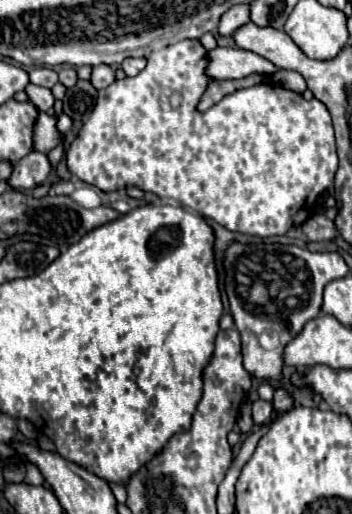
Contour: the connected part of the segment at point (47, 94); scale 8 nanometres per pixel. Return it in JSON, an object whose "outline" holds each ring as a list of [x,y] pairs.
{"outline":[[[29,83],[29,85],[25,87],[25,93],[27,93],[29,101],[31,101],[39,111],[49,111],[49,109],[53,107],[53,101],[55,101],[55,99],[53,99],[51,89]]]}

